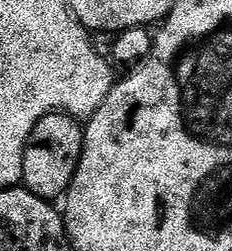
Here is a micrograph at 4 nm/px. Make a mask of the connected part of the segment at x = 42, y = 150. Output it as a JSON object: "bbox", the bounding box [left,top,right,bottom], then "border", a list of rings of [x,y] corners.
{"bbox":[22,112,84,202],"border":[[[50,112],[33,130],[23,155],[22,187],[37,198],[55,202],[66,197],[83,157],[84,125],[65,112]]]}

